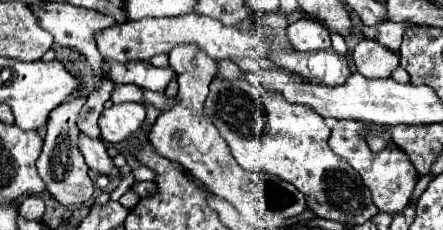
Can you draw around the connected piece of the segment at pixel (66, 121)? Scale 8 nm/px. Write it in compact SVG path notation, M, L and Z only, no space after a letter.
M74 97L66 103L58 105L58 109L54 109L54 113L50 113L48 131L44 137L42 153L38 157L38 175L42 177L48 193L52 195L52 199L56 199L60 205L66 205L66 207L82 205L82 203L90 201L92 193L94 193L94 183L88 177L88 165L82 161L82 155L78 153L78 147L74 145L74 137L78 137L78 133L80 133L76 119L78 119L84 103L86 103L86 97Z

